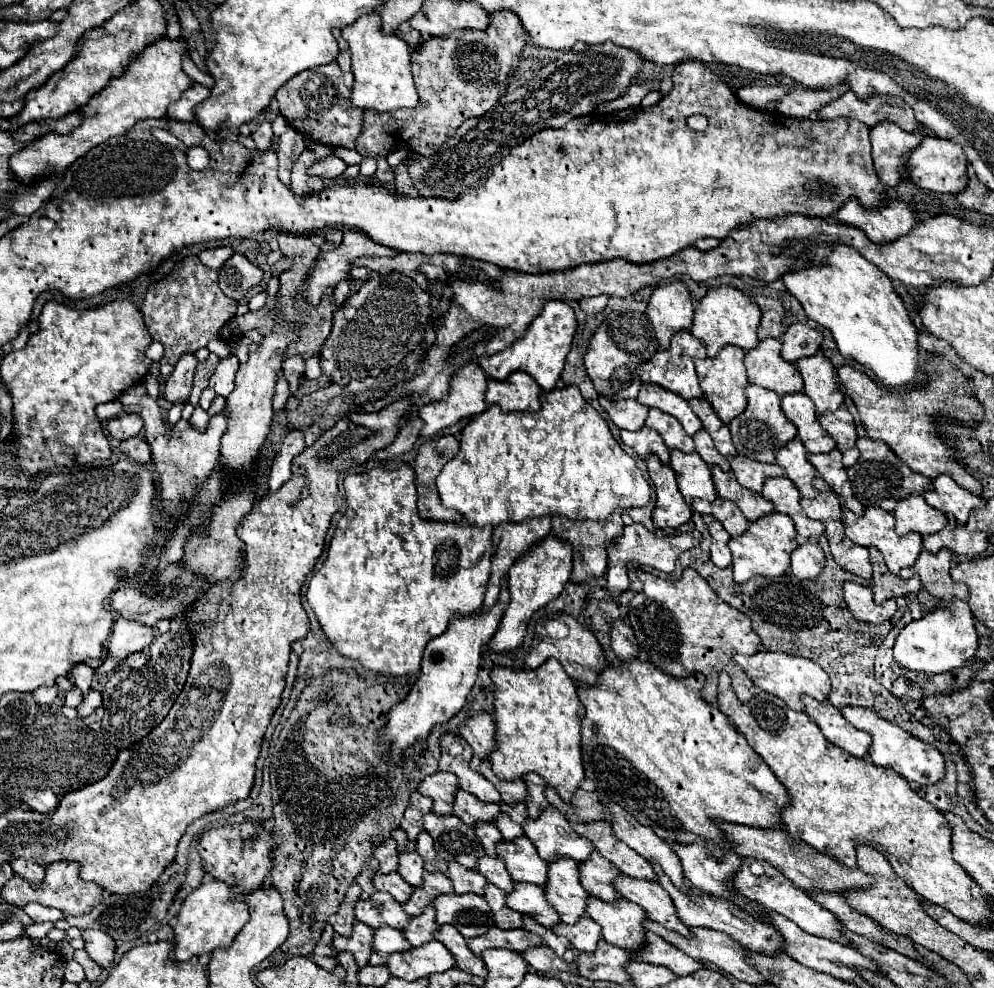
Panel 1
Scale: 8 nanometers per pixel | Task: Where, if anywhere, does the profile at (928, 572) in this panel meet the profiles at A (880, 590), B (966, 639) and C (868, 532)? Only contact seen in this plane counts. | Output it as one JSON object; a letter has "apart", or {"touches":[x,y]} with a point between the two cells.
{"A":{"touches":[919,579]},"B":{"touches":[954,598]},"C":{"touches":[917,557]}}

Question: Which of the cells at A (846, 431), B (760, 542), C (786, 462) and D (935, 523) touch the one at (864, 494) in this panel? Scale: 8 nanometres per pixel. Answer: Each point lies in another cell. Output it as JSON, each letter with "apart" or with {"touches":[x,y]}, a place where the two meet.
{"A":{"touches":[858,453]},"B":"apart","C":"apart","D":{"touches":[903,499]}}

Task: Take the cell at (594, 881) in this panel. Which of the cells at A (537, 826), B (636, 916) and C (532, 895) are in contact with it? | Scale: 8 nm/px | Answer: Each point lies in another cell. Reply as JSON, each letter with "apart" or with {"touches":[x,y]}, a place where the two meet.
{"A":{"touches":[587,858]},"B":{"touches":[604,899]},"C":"apart"}

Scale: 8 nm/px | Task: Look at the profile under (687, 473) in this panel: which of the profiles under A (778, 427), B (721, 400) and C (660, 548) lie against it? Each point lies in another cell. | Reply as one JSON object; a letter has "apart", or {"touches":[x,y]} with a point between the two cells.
{"A":"apart","B":"apart","C":"apart"}

